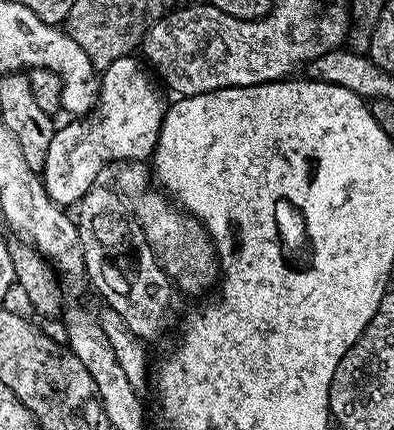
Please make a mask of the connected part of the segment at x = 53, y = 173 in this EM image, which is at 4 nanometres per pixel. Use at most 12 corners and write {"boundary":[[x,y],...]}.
{"boundary":[[133,56],[54,129],[43,183],[76,207],[105,162],[145,160],[167,102]]}

